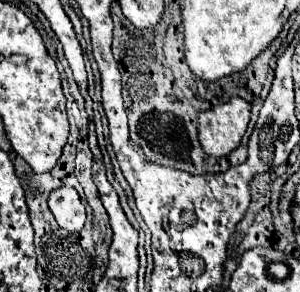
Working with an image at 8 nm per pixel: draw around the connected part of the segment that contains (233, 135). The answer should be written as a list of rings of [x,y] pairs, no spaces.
[[[231,98],[227,104],[199,112],[197,134],[205,154],[221,158],[233,152],[247,130],[249,104],[241,98]]]

